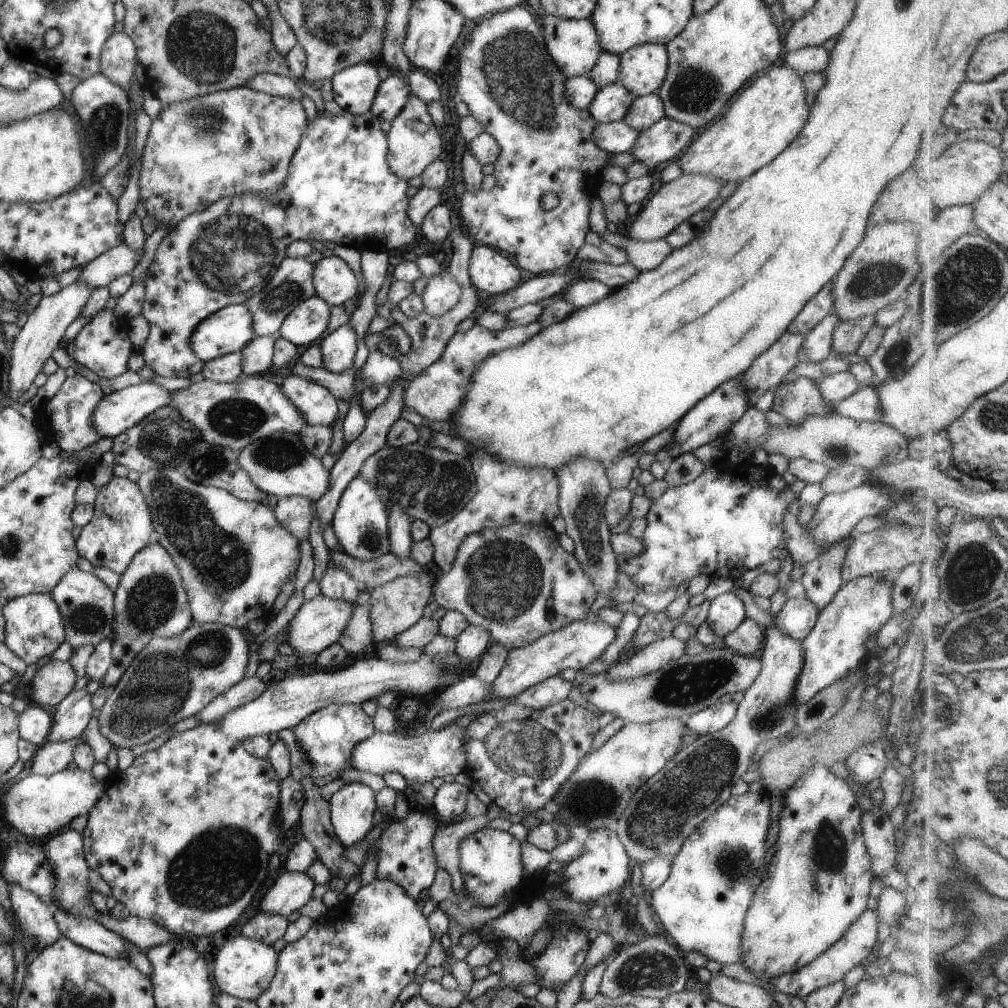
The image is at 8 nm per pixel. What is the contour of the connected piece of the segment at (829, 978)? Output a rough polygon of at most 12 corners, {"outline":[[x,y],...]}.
{"outline":[[866,910],[831,948],[772,982],[802,1001],[843,981],[877,942],[877,910]]}

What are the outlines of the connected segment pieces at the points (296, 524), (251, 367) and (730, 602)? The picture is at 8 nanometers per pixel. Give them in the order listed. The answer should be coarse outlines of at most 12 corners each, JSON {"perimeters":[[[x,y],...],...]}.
{"perimeters":[[[280,497],[274,516],[298,541],[308,540],[313,503]],[[277,334],[242,348],[243,377],[272,367]],[[734,592],[712,600],[707,622],[725,638],[746,619]]]}

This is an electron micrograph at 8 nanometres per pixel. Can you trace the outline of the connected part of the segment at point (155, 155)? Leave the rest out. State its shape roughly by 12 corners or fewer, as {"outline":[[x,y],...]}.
{"outline":[[247,87],[163,106],[140,199],[170,231],[280,190],[301,102]]}

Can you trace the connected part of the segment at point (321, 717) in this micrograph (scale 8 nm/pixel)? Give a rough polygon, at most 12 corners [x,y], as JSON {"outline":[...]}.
{"outline":[[362,704],[326,705],[293,729],[316,786],[340,779],[376,732]]}

